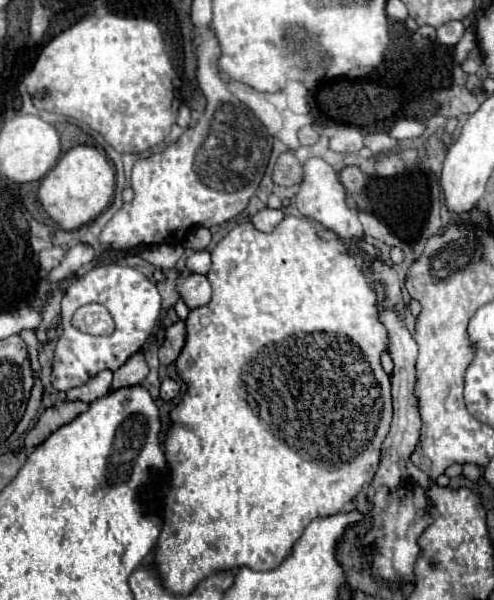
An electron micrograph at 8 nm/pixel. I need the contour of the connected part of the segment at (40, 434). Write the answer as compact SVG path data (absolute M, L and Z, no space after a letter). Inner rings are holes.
M61 401L55 403L53 407L45 409L39 417L39 421L35 423L35 427L27 433L25 437L25 447L37 447L39 443L43 443L53 431L57 431L59 427L63 427L65 423L73 421L77 415L85 413L89 409L87 403L83 401Z

